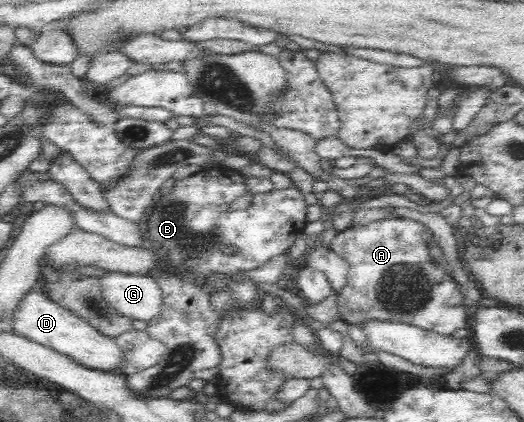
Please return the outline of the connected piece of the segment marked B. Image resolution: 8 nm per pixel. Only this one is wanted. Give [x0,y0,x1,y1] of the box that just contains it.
[126,165,309,397]

